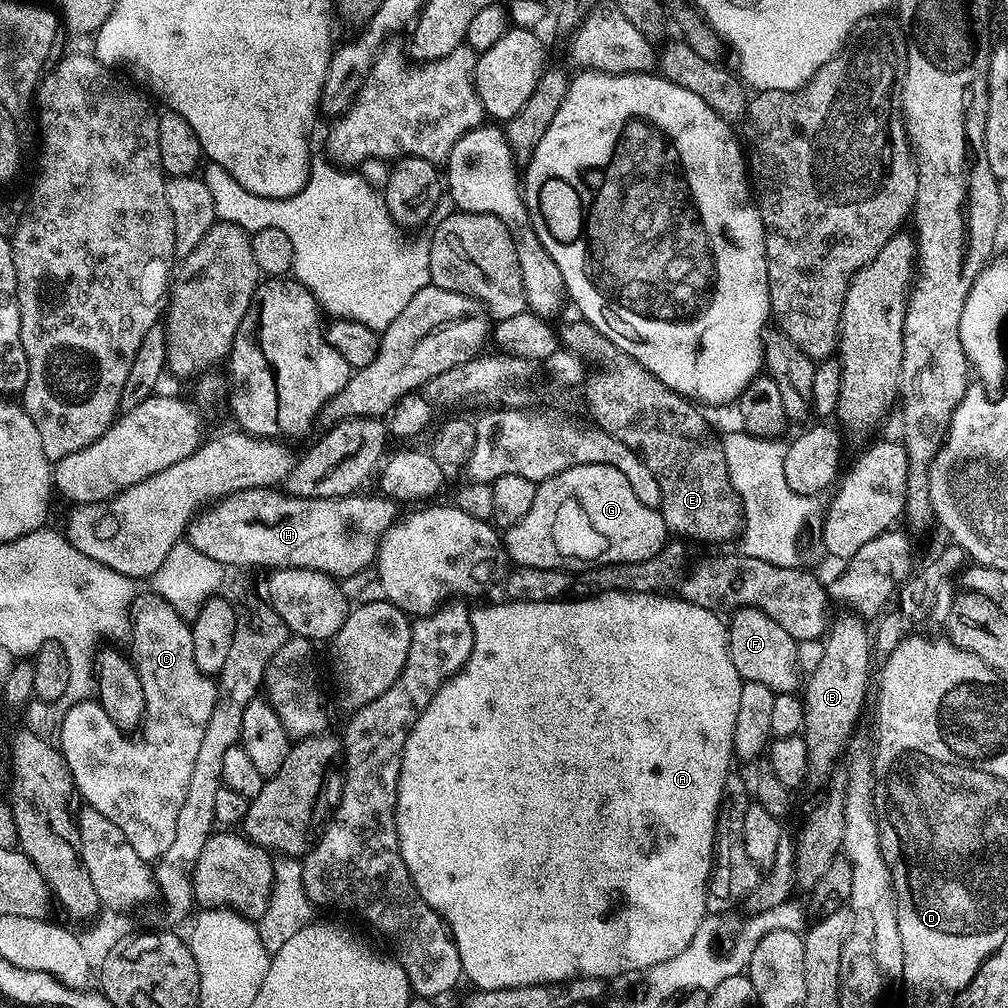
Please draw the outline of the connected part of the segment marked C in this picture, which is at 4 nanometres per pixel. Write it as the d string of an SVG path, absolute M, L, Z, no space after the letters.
M154 598L154 600L146 601L140 609L138 608L135 609L130 620L130 633L132 632L130 659L136 665L136 673L142 682L142 694L144 695L144 714L138 728L140 737L135 740L130 736L132 734L125 734L110 718L110 714L106 714L106 710L102 710L99 702L89 698L79 700L76 704L67 705L63 709L65 711L64 717L61 720L59 717L58 720L58 736L60 732L58 749L64 757L65 766L68 768L75 791L78 796L80 792L81 798L84 799L83 803L89 808L98 810L98 814L102 814L110 822L114 822L114 826L118 826L118 830L122 830L122 834L126 834L126 842L130 842L130 846L134 846L134 854L138 854L138 858L156 862L164 857L166 850L170 850L170 842L174 842L174 826L178 822L178 810L182 806L182 798L186 798L186 786L190 786L190 773L194 770L194 761L197 760L198 749L202 746L202 734L206 734L206 722L210 722L210 714L214 714L217 681L213 677L207 676L202 670L198 670L198 662L194 662L194 642L189 621L183 620L178 614L178 610L174 610L174 606L168 604L164 599Z

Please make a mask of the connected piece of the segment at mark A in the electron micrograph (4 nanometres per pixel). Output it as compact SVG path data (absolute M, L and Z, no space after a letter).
M603 592L601 596L585 596L583 598L561 598L550 602L522 602L508 600L504 604L492 604L489 608L471 609L472 632L474 646L470 650L470 658L460 671L455 672L447 682L434 694L434 698L426 706L427 712L444 712L444 708L452 708L452 712L464 712L464 716L452 716L456 724L452 728L476 728L476 732L488 732L488 748L492 748L492 732L496 732L496 752L488 752L488 756L496 756L496 764L400 764L400 777L396 787L396 829L400 853L406 862L406 870L410 870L410 878L424 899L434 911L439 912L452 933L452 940L460 955L464 967L463 975L476 983L477 989L513 988L527 984L555 985L557 982L574 980L578 976L620 976L623 972L643 973L656 963L665 962L681 954L694 938L699 924L706 919L710 897L708 895L708 878L712 875L712 861L716 846L716 815L720 809L720 799L724 793L724 783L730 775L728 768L734 761L732 739L734 738L734 722L738 718L738 694L742 683L738 670L734 670L734 662L728 653L728 629L725 621L710 611L683 598L672 597L672 594L638 594L637 592Z

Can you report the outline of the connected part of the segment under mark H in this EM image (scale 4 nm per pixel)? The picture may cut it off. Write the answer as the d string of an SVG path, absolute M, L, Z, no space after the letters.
M275 487L247 488L197 515L188 525L186 540L225 566L309 568L333 578L347 578L363 573L375 561L380 539L398 519L397 501L383 494L364 495L298 500Z

